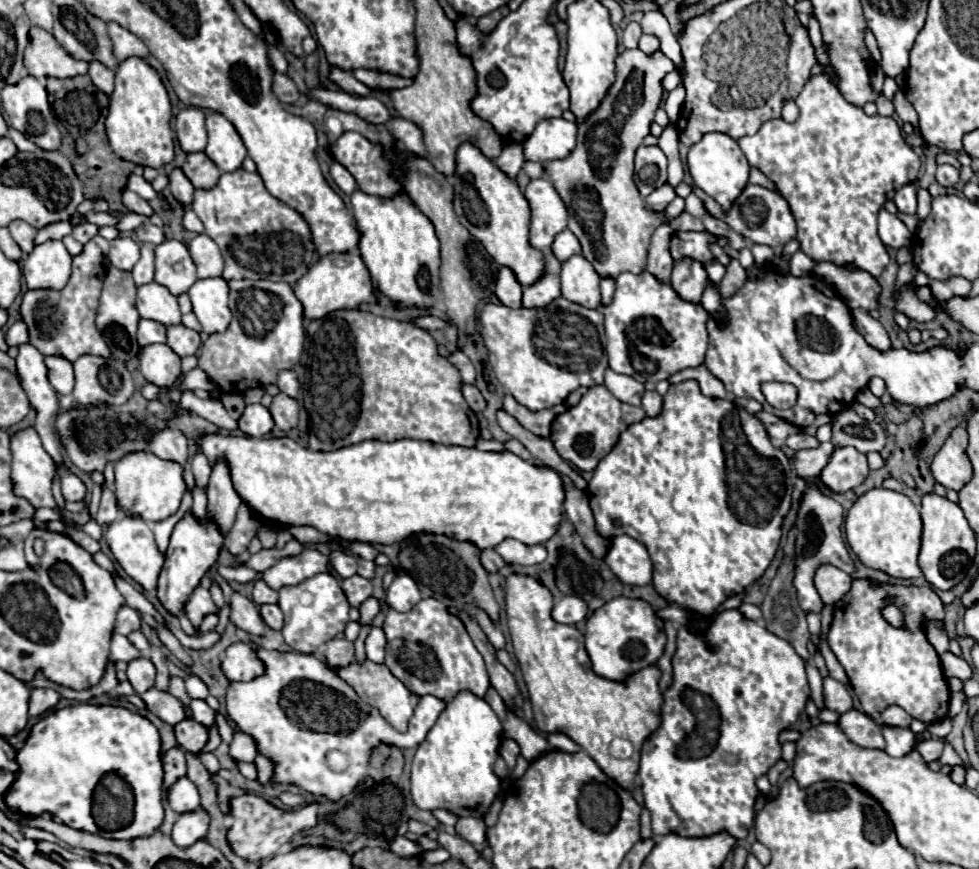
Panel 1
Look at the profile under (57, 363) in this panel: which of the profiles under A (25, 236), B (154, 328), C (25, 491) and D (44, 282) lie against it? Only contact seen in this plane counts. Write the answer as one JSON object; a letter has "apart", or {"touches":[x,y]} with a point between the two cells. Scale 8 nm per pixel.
{"A":"apart","B":"apart","C":"apart","D":"apart"}

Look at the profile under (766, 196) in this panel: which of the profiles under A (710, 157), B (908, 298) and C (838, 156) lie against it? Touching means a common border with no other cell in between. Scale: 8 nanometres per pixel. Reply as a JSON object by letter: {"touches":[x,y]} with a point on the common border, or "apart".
{"A":{"touches":[715,200]},"B":"apart","C":{"touches":[790,210]}}

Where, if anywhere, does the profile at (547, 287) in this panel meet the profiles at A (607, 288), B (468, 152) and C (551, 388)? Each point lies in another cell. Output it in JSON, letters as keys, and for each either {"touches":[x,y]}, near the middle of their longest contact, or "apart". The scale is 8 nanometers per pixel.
{"A":"apart","B":{"touches":[542,271]},"C":{"touches":[540,307]}}

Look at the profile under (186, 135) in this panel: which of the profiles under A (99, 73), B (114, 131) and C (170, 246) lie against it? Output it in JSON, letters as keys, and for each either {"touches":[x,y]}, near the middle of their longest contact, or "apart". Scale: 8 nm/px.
{"A":"apart","B":{"touches":[172,127]},"C":"apart"}

